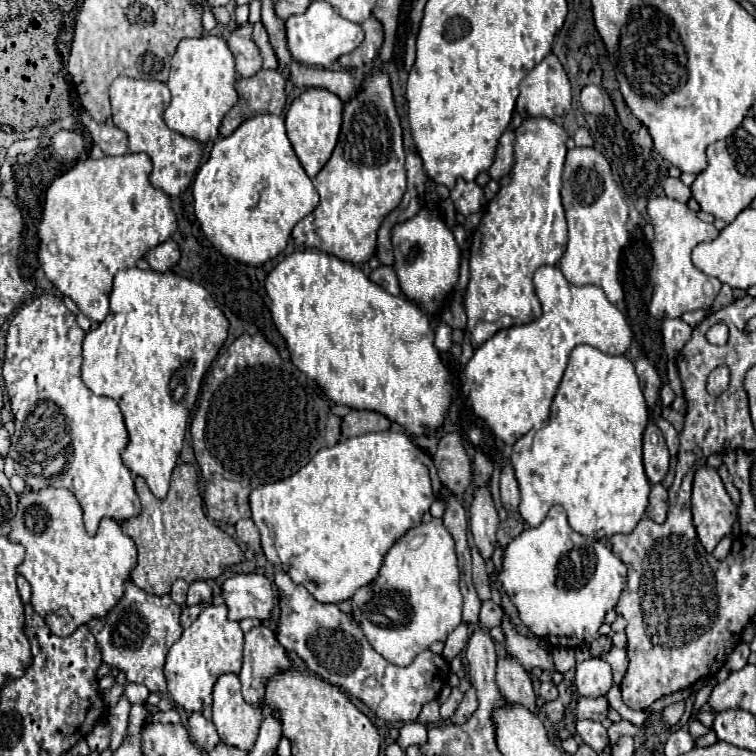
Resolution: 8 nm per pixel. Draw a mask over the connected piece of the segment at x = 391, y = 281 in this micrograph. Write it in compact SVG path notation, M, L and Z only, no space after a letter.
M379 266L379 268L375 268L369 278L371 278L375 284L379 284L383 290L387 290L389 294L401 296L401 288L399 288L397 276L395 276L395 272L393 272L391 266Z

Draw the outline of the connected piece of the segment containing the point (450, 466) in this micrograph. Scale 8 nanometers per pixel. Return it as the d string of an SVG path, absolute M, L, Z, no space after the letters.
M447 432L437 444L433 462L443 486L449 488L455 496L471 484L471 458L465 450L461 434Z

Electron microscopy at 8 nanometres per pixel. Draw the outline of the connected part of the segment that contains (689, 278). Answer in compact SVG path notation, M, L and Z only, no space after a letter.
M657 196L647 204L649 218L655 228L655 240L650 243L653 252L653 266L649 272L653 282L653 300L648 305L648 312L657 318L679 318L685 312L709 308L715 296L721 290L721 282L703 274L699 268L691 264L691 250L699 242L715 240L719 230L713 224L707 224L697 218L697 214L687 206L667 196Z

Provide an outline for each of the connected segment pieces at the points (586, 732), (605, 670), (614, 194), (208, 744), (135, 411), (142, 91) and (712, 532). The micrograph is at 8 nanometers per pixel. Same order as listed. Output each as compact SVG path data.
M579 720L577 722L577 734L583 738L585 744L589 744L597 754L605 752L609 748L609 736L607 730L601 726L601 722L593 720Z
M587 658L585 662L577 664L575 686L581 696L587 698L605 696L607 690L613 686L609 664L603 658Z
M573 148L567 152L565 172L563 172L563 208L569 226L569 240L565 254L559 260L559 268L575 286L595 284L605 290L609 302L619 302L623 298L621 284L617 280L621 248L629 240L627 232L627 202L623 192L613 180L611 166L595 148Z
M191 712L187 718L187 730L189 736L203 748L203 750L211 750L215 744L219 744L219 736L217 730L213 726L211 720L207 720L205 716L201 716L199 712Z
M129 268L117 272L113 280L109 316L83 340L81 378L85 386L97 396L109 396L117 400L129 432L123 464L135 476L145 478L155 498L167 496L171 474L183 448L189 412L197 402L205 372L227 340L227 328L229 320L215 306L211 294L203 286L173 272L145 272L139 268Z
M117 78L111 84L111 108L113 108L113 124L127 132L129 150L145 152L153 160L151 184L159 190L165 190L167 196L181 196L191 184L199 162L203 158L201 142L193 138L185 138L179 132L173 132L163 122L163 112L171 102L171 94L167 84L155 80L133 80L133 78Z
M705 464L705 466L701 466L695 472L691 504L693 504L691 510L693 510L693 524L697 528L697 536L699 536L701 544L705 546L705 550L713 552L713 548L717 546L717 542L723 536L733 536L733 524L737 520L737 506L729 498L727 490L723 486L723 480L719 478L719 474L717 474L715 468L711 468L711 466Z

